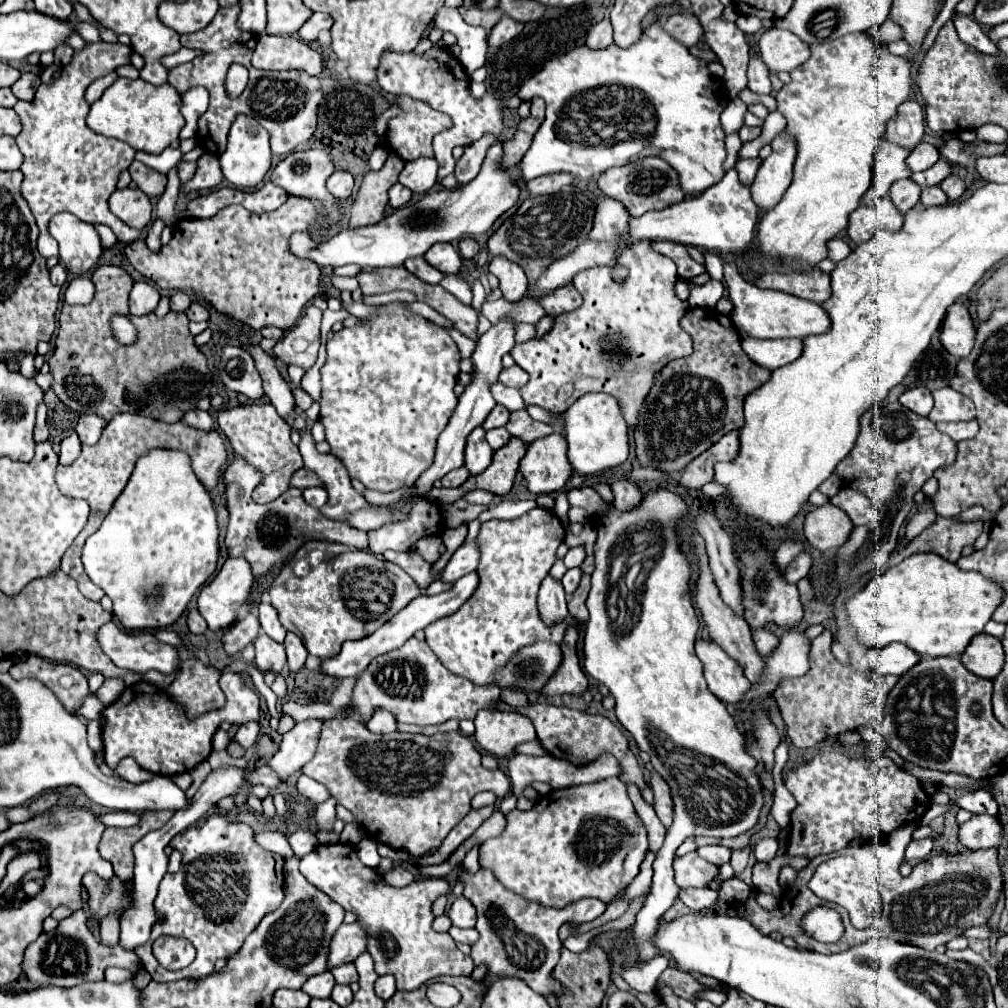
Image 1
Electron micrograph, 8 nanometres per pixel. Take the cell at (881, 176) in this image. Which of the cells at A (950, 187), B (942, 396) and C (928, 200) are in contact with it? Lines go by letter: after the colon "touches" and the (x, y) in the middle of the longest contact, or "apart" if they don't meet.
A: apart
B: apart
C: apart

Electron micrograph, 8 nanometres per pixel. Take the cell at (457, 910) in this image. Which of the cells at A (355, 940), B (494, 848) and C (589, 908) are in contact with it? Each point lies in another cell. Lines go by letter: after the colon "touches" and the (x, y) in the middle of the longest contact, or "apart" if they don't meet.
A: apart
B: apart
C: touches (474, 908)

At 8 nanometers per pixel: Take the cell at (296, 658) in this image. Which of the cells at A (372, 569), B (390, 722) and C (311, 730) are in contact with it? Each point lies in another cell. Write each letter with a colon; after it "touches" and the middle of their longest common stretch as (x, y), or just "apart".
A: touches (300, 638)
B: apart
C: apart

